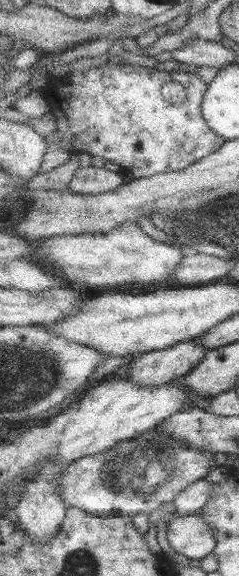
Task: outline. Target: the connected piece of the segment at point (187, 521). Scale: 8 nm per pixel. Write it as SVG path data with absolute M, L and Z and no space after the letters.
M201 514L176 515L167 524L166 539L169 547L177 554L188 559L205 559L214 553L216 544L216 531Z

